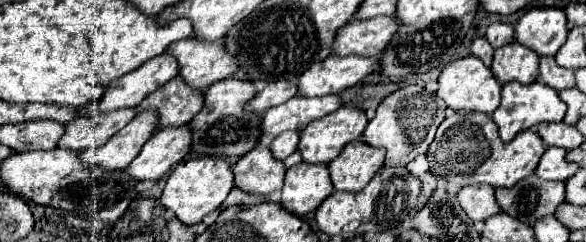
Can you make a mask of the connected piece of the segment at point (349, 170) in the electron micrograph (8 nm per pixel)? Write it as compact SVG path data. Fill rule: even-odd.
M352 140L344 146L342 154L328 164L336 190L360 192L366 182L384 166L386 152L372 148L364 140Z

